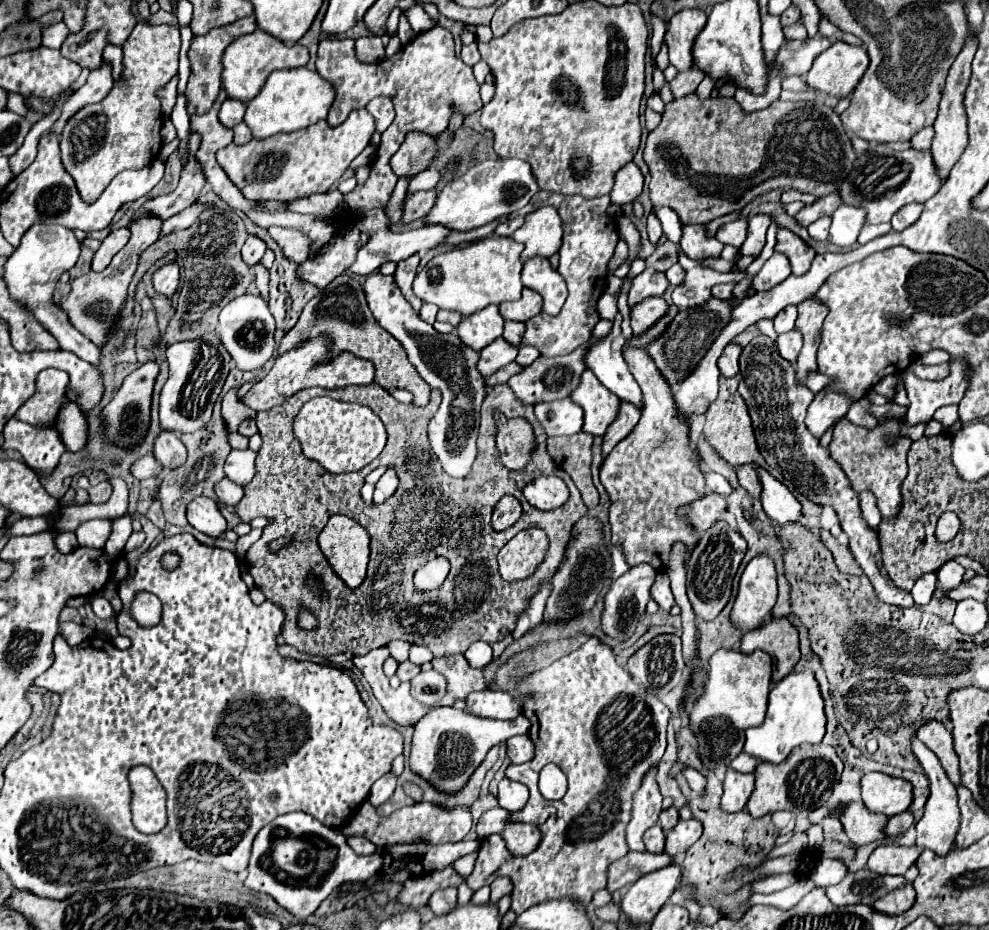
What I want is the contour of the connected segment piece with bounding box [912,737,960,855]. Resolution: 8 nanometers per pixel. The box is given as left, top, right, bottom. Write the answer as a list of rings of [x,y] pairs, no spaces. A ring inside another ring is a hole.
[[[912,739],[912,749],[922,765],[922,769],[926,771],[928,775],[928,781],[930,781],[930,797],[928,797],[928,803],[924,807],[924,815],[922,819],[916,823],[916,845],[922,847],[922,849],[930,849],[934,851],[936,855],[944,855],[952,849],[954,845],[954,839],[956,839],[956,833],[958,833],[958,827],[960,827],[960,811],[958,811],[958,795],[956,795],[956,789],[954,785],[948,781],[940,761],[936,761],[934,753],[930,749],[926,749],[924,743],[920,743],[920,739]]]

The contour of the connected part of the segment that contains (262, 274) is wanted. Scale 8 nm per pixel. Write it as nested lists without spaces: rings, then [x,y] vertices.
[[[262,263],[256,265],[256,287],[260,291],[260,295],[264,295],[266,303],[268,303],[268,271],[262,267]]]

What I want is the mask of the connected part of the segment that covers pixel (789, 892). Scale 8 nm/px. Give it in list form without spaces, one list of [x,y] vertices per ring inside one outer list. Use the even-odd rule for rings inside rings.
[[[809,876],[807,879],[798,879],[793,885],[781,891],[771,894],[755,893],[750,897],[749,903],[752,905],[770,905],[776,908],[788,910],[796,905],[815,887],[818,887],[818,885],[814,885],[814,881],[812,881]]]

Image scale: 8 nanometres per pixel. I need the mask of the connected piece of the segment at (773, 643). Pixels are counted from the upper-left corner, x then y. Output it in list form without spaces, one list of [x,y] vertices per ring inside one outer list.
[[[772,617],[770,623],[764,623],[752,631],[746,631],[742,637],[740,651],[752,653],[756,649],[766,651],[774,659],[772,681],[784,679],[792,673],[794,665],[800,661],[800,643],[798,629],[784,617]]]

